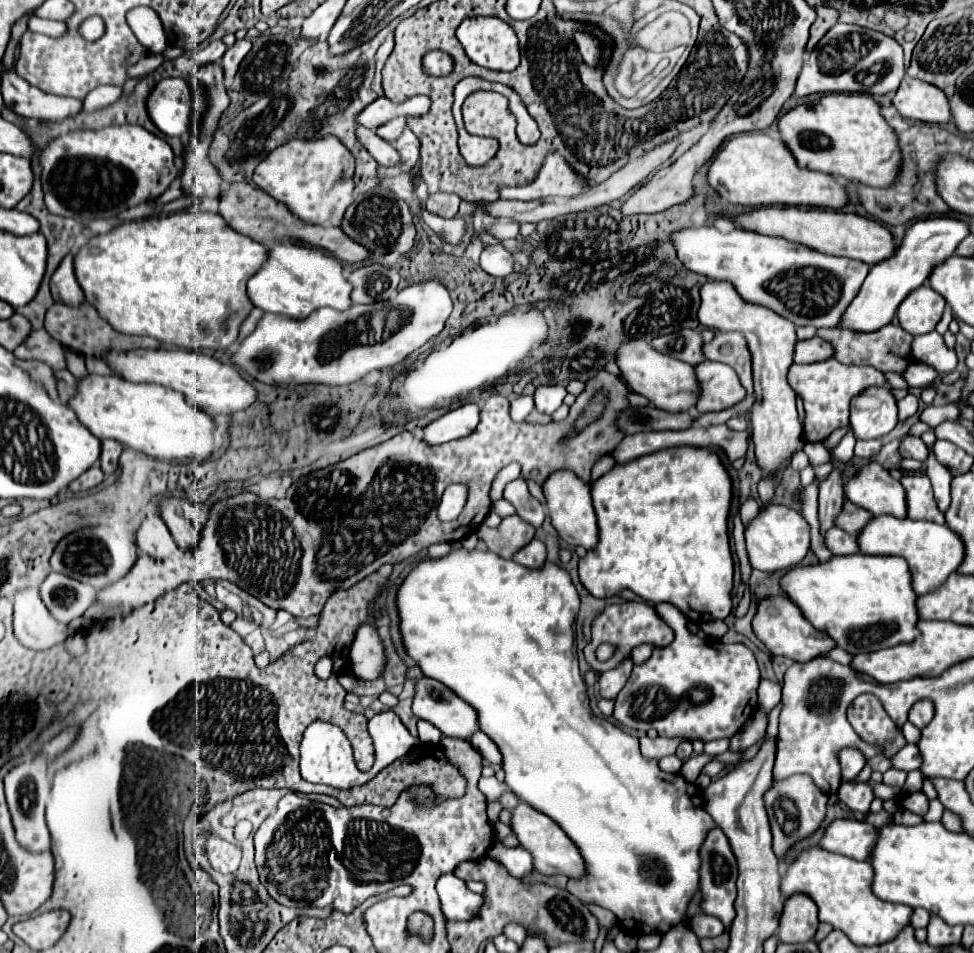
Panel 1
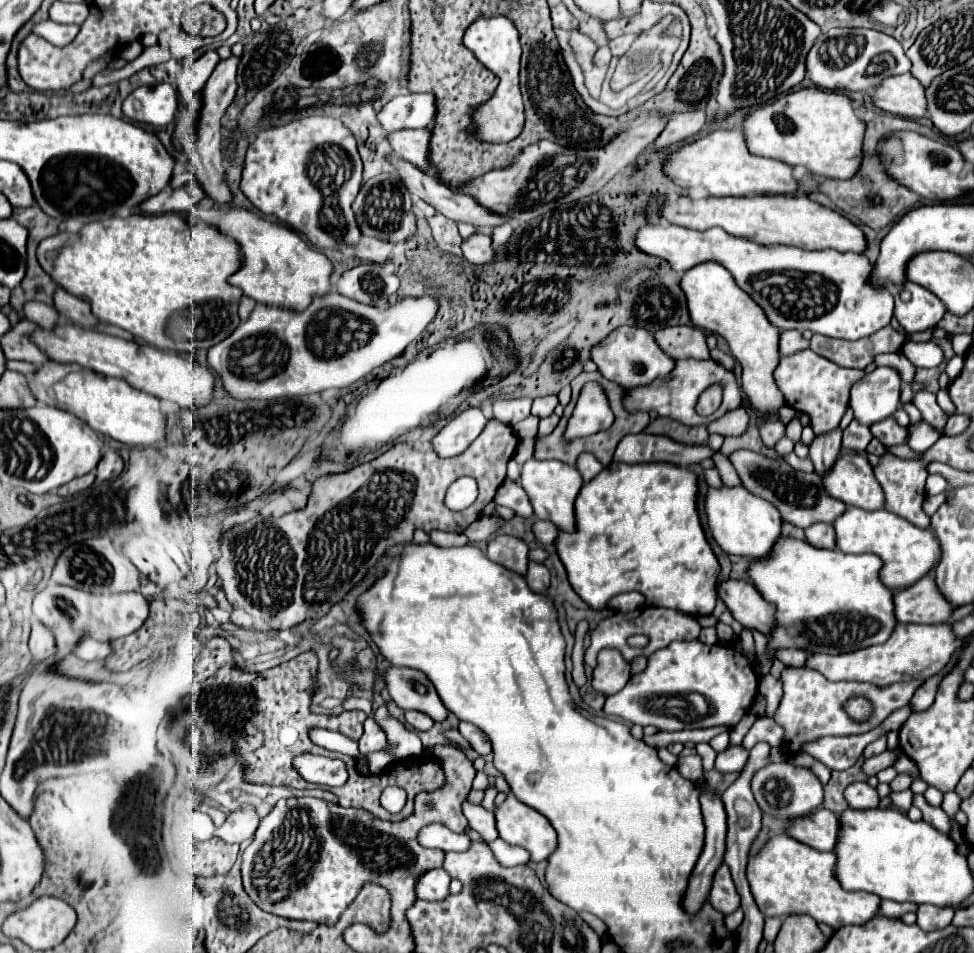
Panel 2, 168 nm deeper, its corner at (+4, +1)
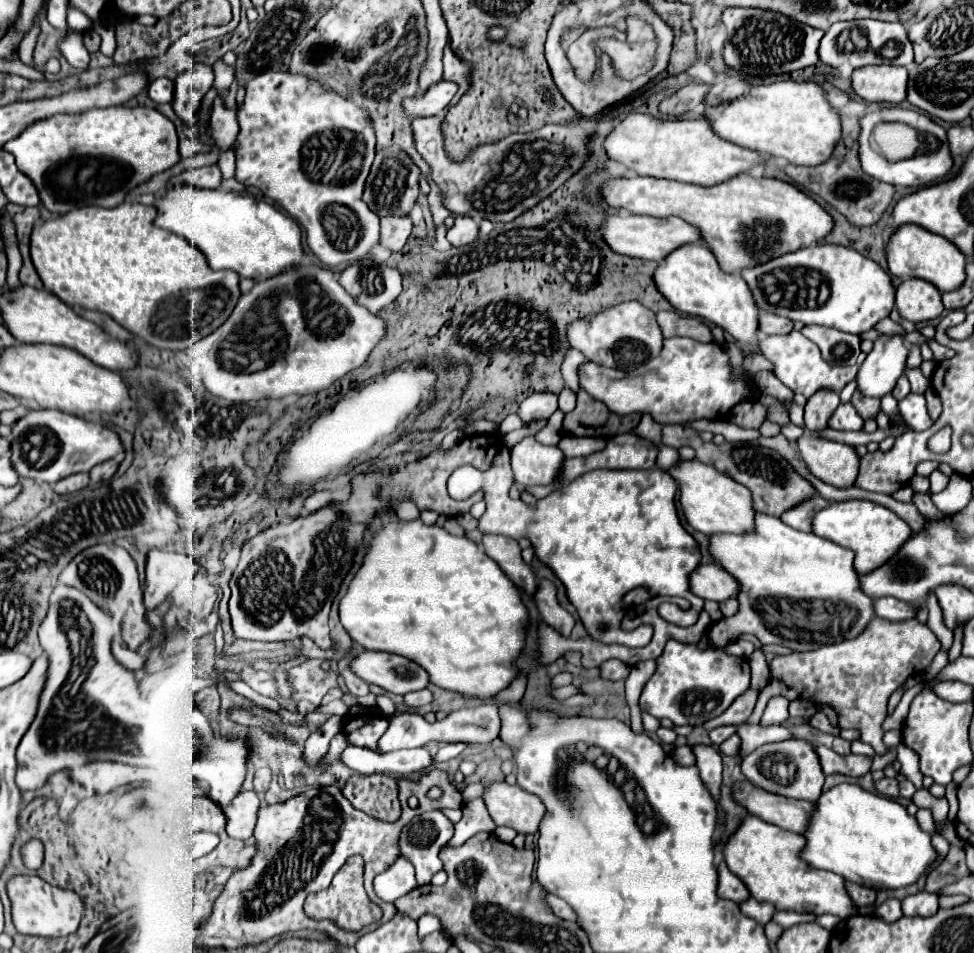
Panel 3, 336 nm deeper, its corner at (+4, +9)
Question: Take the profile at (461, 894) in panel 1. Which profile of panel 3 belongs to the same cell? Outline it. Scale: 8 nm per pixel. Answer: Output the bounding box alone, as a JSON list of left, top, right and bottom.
[400,811,454,885]

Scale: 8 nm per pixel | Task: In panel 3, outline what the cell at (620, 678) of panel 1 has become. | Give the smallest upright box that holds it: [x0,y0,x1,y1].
[600,659,630,681]

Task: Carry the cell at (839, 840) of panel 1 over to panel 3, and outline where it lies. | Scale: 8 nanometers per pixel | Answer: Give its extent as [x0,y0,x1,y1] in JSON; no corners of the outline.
[734,783,816,835]

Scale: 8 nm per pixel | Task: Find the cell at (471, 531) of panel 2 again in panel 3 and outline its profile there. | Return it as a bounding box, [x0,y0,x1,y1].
[447,445,704,647]

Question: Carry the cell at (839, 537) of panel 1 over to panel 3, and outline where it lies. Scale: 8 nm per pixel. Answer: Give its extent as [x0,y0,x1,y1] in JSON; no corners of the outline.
[780,495,828,533]

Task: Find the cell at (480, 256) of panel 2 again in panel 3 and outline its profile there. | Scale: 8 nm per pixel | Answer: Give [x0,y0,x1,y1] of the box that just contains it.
[448,215,478,247]

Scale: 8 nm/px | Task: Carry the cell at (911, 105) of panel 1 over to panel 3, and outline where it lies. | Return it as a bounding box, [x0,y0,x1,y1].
[852,65,908,103]

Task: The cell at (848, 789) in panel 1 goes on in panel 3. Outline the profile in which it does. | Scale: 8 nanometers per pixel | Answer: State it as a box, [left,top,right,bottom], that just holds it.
[874,777,898,797]

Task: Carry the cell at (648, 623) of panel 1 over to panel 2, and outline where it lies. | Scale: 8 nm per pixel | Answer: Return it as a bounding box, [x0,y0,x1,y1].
[584,605,700,667]

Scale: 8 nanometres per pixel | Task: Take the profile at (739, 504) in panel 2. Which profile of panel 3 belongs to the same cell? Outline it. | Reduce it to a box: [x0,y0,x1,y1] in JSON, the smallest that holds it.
[670,459,756,537]

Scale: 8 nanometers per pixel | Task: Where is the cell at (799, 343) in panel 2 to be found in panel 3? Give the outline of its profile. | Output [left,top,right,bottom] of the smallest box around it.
[760,311,794,335]

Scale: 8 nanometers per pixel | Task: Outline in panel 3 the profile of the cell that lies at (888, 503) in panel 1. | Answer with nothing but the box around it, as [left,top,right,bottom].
[798,433,860,489]

